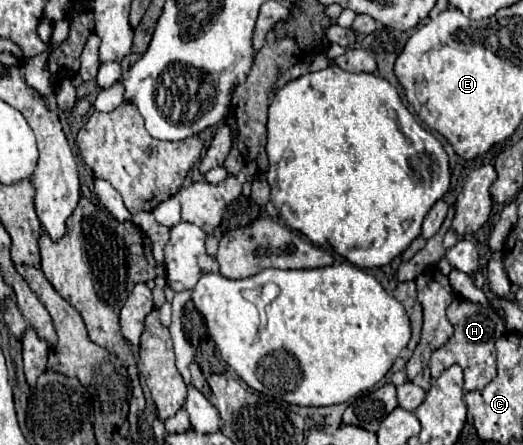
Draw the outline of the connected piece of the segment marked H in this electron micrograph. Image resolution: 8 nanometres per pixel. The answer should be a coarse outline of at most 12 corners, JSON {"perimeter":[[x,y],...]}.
{"perimeter":[[456,297],[450,341],[432,353],[440,377],[458,363],[464,393],[496,377],[504,321],[492,305]]}

